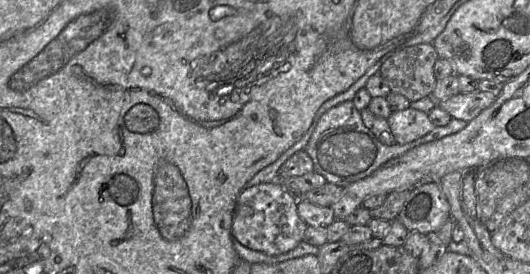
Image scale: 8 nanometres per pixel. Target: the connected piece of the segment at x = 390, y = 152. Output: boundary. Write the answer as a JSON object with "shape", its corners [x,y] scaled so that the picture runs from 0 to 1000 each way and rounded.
{"shape":[[[658,365],[623,394],[606,423],[574,547],[591,588],[592,628],[609,639],[621,668],[655,682],[698,642],[738,580],[787,533],[860,485],[879,456],[879,442],[853,427],[843,456],[821,460],[808,489],[774,522],[728,529],[687,456],[681,409],[670,391],[666,369]]]}

